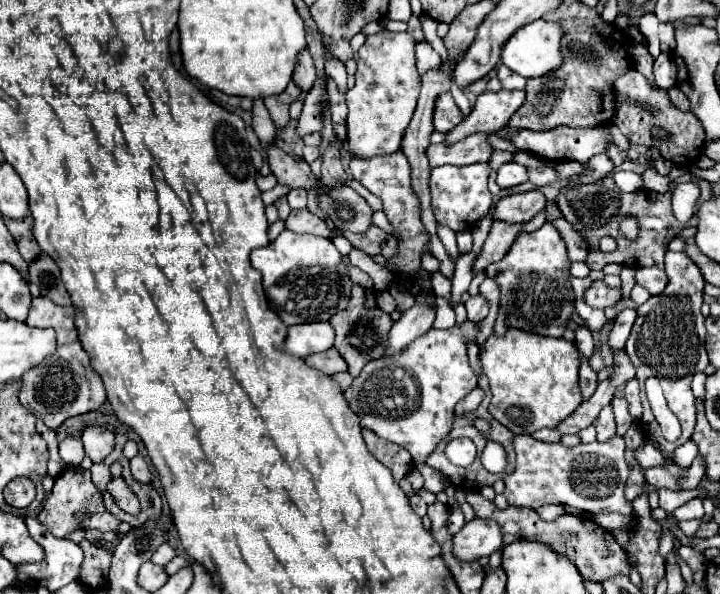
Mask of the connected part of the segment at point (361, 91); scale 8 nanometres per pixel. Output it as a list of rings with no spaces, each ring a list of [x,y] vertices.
[[[381,30],[367,36],[365,44],[359,48],[355,88],[347,92],[347,146],[349,154],[355,158],[373,158],[379,154],[391,154],[401,148],[401,138],[411,122],[421,80],[413,58],[413,38],[403,32]]]

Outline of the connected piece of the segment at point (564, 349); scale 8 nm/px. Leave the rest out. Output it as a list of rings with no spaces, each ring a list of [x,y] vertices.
[[[507,330],[503,336],[491,334],[479,352],[483,372],[489,378],[489,386],[493,392],[489,414],[499,420],[503,426],[507,426],[513,434],[531,434],[539,428],[555,428],[567,414],[571,414],[581,404],[581,392],[579,392],[579,354],[575,346],[563,338],[549,338],[539,336],[523,330]]]

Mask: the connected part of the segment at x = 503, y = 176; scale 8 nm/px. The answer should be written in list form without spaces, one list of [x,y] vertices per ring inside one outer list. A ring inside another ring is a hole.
[[[507,162],[497,170],[497,184],[501,188],[511,188],[527,182],[527,168],[515,162]]]

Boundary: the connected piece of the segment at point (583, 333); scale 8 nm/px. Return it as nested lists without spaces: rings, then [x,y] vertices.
[[[583,324],[577,326],[577,330],[575,330],[575,344],[577,344],[579,352],[585,354],[585,358],[589,358],[593,354],[593,346],[595,344],[593,344],[593,336],[591,336],[587,326],[583,326]]]

